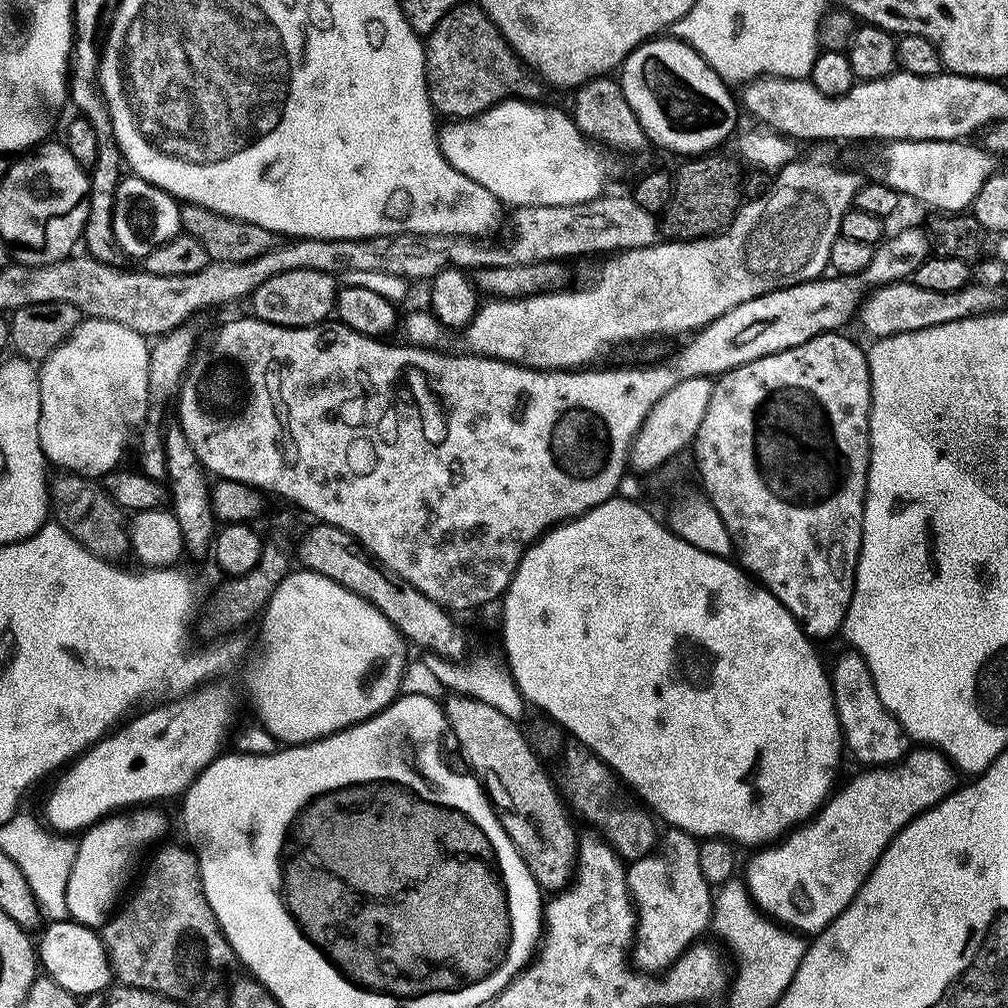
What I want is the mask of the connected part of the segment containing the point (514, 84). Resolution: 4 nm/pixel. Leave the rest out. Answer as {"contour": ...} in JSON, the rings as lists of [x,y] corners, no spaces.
{"contour":[[[462,2],[451,8],[440,24],[428,37],[425,37],[424,71],[427,78],[428,96],[433,109],[449,119],[468,119],[482,113],[507,99],[539,101],[544,90],[543,81],[534,75],[519,59],[492,20],[485,14],[479,3]]]}

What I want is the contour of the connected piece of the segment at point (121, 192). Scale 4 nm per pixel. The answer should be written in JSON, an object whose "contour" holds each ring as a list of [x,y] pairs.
{"contour":[[[128,174],[116,187],[112,221],[114,222],[114,238],[118,238],[118,246],[125,257],[143,258],[150,254],[162,242],[170,242],[170,238],[181,235],[181,205],[175,196],[162,191],[158,186],[146,182],[141,176]]]}

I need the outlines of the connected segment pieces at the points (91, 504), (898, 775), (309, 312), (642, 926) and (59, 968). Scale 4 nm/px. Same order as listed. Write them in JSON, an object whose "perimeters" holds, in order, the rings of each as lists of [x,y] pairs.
{"perimeters":[[[[60,474],[50,484],[50,504],[54,509],[55,523],[69,532],[88,552],[102,560],[120,562],[130,552],[128,524],[125,509],[104,491],[103,487],[92,488],[93,481],[79,474]]],[[[916,746],[899,763],[860,770],[849,784],[841,783],[825,800],[811,820],[791,829],[783,838],[761,847],[748,860],[746,885],[753,903],[761,913],[799,934],[815,934],[830,926],[846,906],[850,906],[866,878],[874,870],[886,846],[915,816],[932,808],[955,792],[957,769],[943,752]]],[[[284,271],[282,274],[275,275],[274,278],[267,279],[258,286],[258,290],[252,293],[250,303],[252,303],[253,312],[251,313],[261,320],[278,323],[284,327],[308,327],[329,319],[335,309],[337,291],[337,279],[324,271]]],[[[669,827],[668,833],[661,835],[658,840],[658,847],[648,856],[644,856],[640,860],[631,861],[627,865],[626,871],[628,874],[628,893],[632,895],[632,902],[636,910],[636,935],[632,941],[630,949],[630,960],[639,971],[645,974],[659,974],[666,972],[671,964],[685,952],[687,948],[692,947],[701,939],[700,936],[704,931],[708,932],[712,923],[712,910],[714,903],[713,889],[706,882],[706,878],[702,878],[702,862],[698,862],[698,850],[700,845],[697,837],[690,835],[688,832],[683,832],[680,828]]],[[[71,918],[53,920],[47,926],[49,928],[41,934],[40,940],[38,936],[38,964],[43,975],[78,998],[93,996],[113,983],[112,964],[108,961],[104,941],[93,929]]]]}

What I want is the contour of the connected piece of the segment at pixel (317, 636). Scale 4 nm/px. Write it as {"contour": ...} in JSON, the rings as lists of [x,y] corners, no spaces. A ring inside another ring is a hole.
{"contour":[[[289,571],[288,576],[280,585],[276,586],[273,596],[269,598],[268,604],[263,608],[263,618],[264,621],[260,624],[261,648],[257,650],[256,657],[249,662],[248,673],[245,674],[244,680],[248,683],[248,696],[252,699],[252,708],[256,711],[257,718],[260,719],[257,720],[259,727],[263,728],[265,732],[269,732],[281,745],[309,744],[311,740],[321,740],[327,736],[333,736],[335,732],[341,732],[344,728],[351,728],[353,724],[360,724],[363,720],[376,716],[385,706],[401,695],[404,669],[410,660],[410,655],[408,656],[407,652],[409,649],[406,647],[404,637],[390,622],[390,618],[386,618],[386,614],[382,614],[382,610],[378,610],[373,604],[366,602],[366,598],[346,590],[346,586],[317,572]]]}

